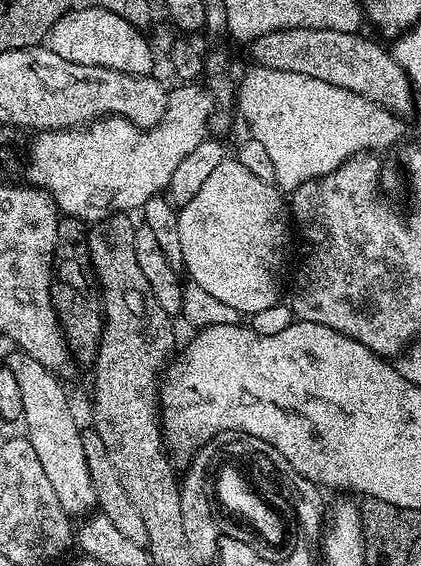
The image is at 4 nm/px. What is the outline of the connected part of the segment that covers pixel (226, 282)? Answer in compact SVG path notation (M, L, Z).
M227 157L210 173L207 181L203 181L199 193L178 210L177 220L185 271L204 292L210 293L223 305L237 309L243 317L282 302L281 282L285 279L285 254L289 251L291 211L286 196L273 183L255 177L255 173L251 173L237 158Z

